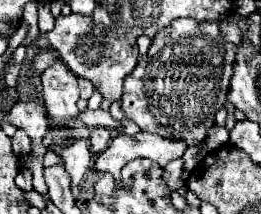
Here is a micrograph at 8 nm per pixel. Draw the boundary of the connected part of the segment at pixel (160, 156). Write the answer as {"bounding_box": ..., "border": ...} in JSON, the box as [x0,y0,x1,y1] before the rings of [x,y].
{"bounding_box":[95,133,187,187],"border":[[[137,133],[135,137],[119,135],[111,141],[111,145],[97,157],[95,167],[103,173],[111,173],[115,177],[115,187],[121,185],[121,169],[139,157],[155,161],[159,167],[165,167],[169,161],[183,157],[187,145],[183,141],[163,139],[153,133]]]}

